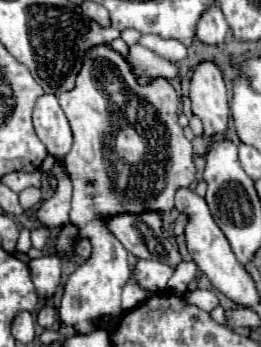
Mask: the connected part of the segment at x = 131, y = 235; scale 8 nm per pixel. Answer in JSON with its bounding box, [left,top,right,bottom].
[106,211,182,267]

